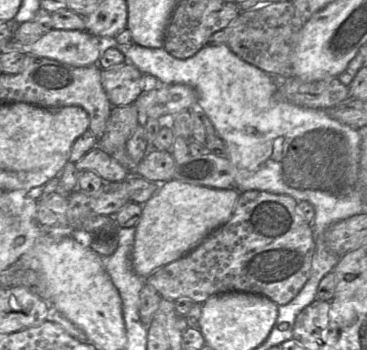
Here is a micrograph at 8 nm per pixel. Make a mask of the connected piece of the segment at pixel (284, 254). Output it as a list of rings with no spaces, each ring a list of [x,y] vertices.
[[[249,190],[240,193],[227,223],[214,230],[191,253],[154,271],[146,278],[146,284],[152,286],[162,299],[173,302],[187,297],[194,303],[203,304],[218,294],[244,292],[266,296],[280,306],[288,304],[305,285],[314,252],[314,230],[303,217],[297,200],[286,194]]]

